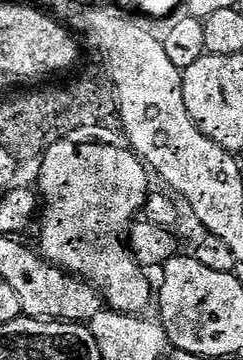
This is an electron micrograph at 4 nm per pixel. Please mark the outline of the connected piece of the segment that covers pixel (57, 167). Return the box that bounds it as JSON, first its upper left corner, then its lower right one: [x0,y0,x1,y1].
[39,138,155,314]

